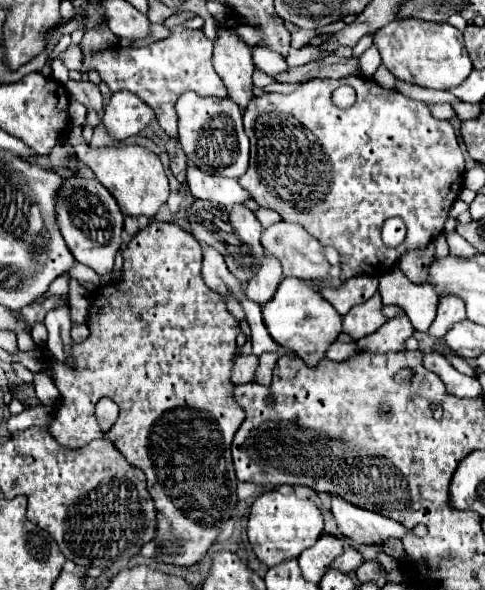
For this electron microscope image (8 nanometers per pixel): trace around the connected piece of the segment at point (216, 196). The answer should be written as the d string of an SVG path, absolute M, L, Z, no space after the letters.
M191 162L187 164L187 186L193 198L213 200L217 204L241 204L245 198L249 198L249 192L241 188L235 178L205 174Z

